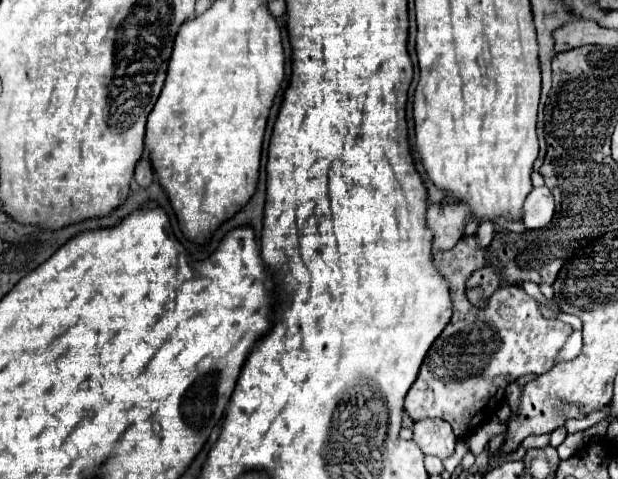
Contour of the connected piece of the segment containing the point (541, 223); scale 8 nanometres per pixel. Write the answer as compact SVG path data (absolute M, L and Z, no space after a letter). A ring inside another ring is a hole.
M535 187L523 205L521 211L521 223L527 229L539 229L545 227L555 211L555 203L553 203L553 195L547 187Z

